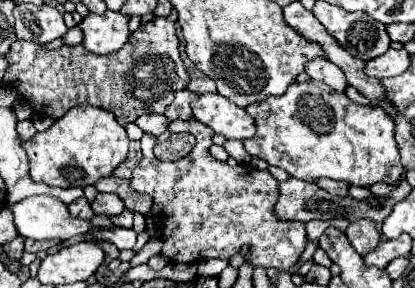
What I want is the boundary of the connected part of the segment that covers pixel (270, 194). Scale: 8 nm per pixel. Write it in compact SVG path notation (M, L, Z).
M197 119L171 121L169 131L191 133L197 139L191 153L179 161L157 161L153 152L157 140L144 133L140 140L143 158L131 177L131 187L151 195L153 203L161 207L161 255L171 263L199 263L213 257L231 259L241 247L247 247L245 261L251 267L287 271L295 265L305 249L307 233L303 223L279 223L275 219L273 205L279 195L279 181L269 171L231 167L213 159L209 155L213 131Z

